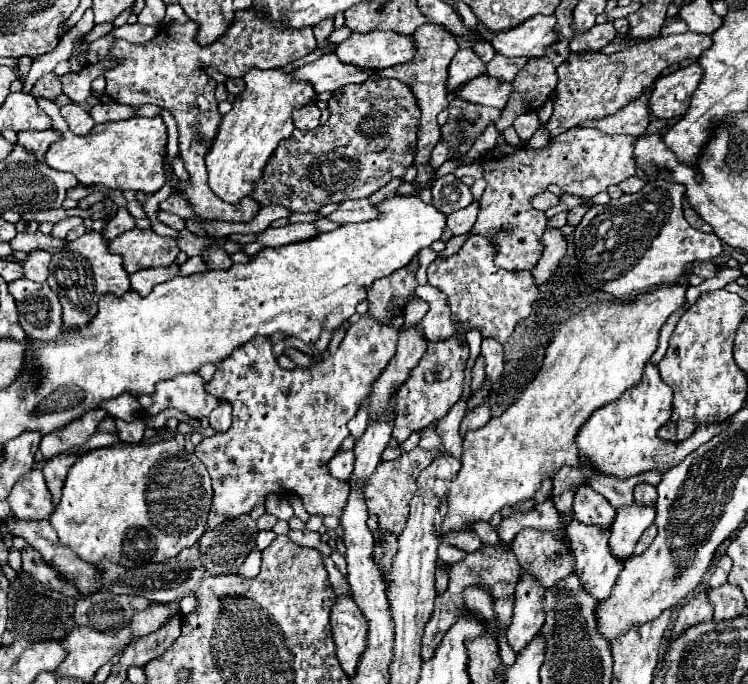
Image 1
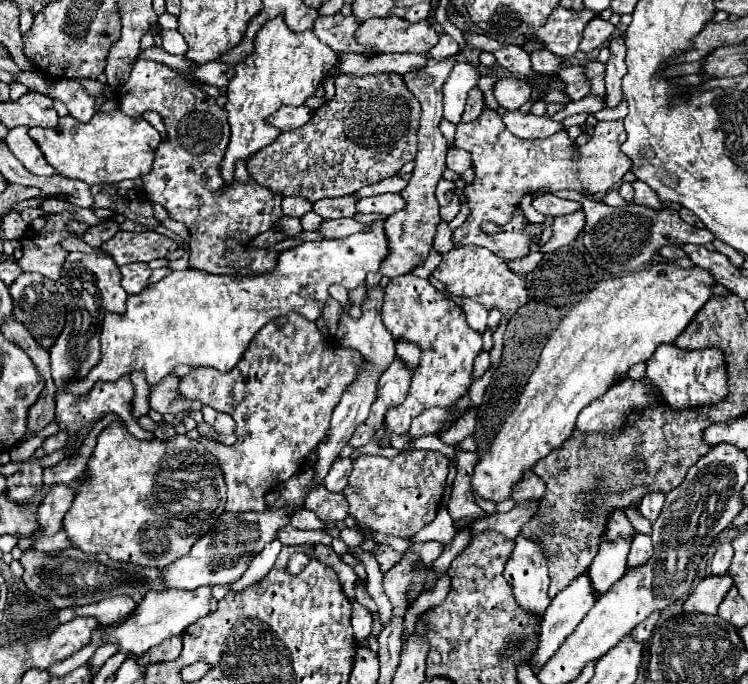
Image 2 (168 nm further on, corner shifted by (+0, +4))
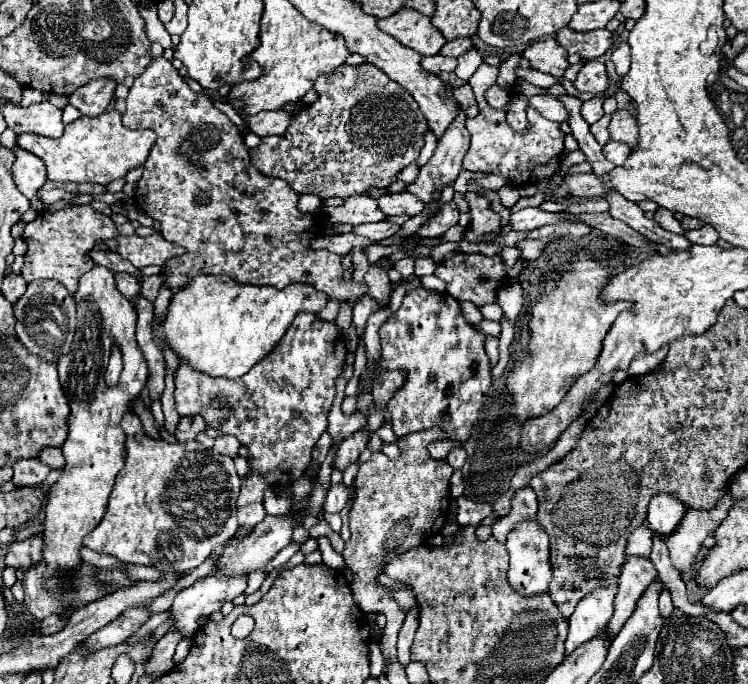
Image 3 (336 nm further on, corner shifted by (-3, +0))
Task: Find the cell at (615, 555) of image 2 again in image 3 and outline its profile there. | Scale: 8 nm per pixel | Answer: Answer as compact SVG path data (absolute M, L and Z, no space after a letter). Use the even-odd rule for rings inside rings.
M616 584L608 588L596 588L578 602L574 614L568 618L570 632L566 638L566 654L578 648L578 644L590 640L590 636L596 636L608 624L614 612L616 590Z

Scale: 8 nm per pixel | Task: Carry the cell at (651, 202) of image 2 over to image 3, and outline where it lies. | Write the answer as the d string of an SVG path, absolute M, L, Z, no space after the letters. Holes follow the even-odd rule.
M658 208L656 212L654 212L654 220L662 226L662 228L666 228L666 230L670 230L670 232L676 232L676 234L682 234L684 230L682 230L682 226L680 226L680 222L674 218L674 214L670 212L670 210L666 210L666 208Z

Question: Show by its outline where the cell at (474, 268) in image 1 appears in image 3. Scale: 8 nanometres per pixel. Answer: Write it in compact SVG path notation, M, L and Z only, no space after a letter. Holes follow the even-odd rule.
M456 254L450 260L444 260L438 264L434 276L446 282L446 294L450 294L456 300L470 300L478 308L490 302L496 302L498 290L502 288L500 282L506 278L506 264L500 254L486 256L486 254Z

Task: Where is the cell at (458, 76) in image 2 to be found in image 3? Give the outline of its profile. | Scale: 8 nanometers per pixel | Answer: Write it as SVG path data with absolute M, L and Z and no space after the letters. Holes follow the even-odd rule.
M458 106L458 116L446 128L442 140L438 140L438 148L426 166L420 168L418 178L408 184L408 192L416 194L424 204L430 200L430 192L434 188L442 188L448 182L454 182L462 170L462 158L470 144L470 134L464 128L466 114Z

